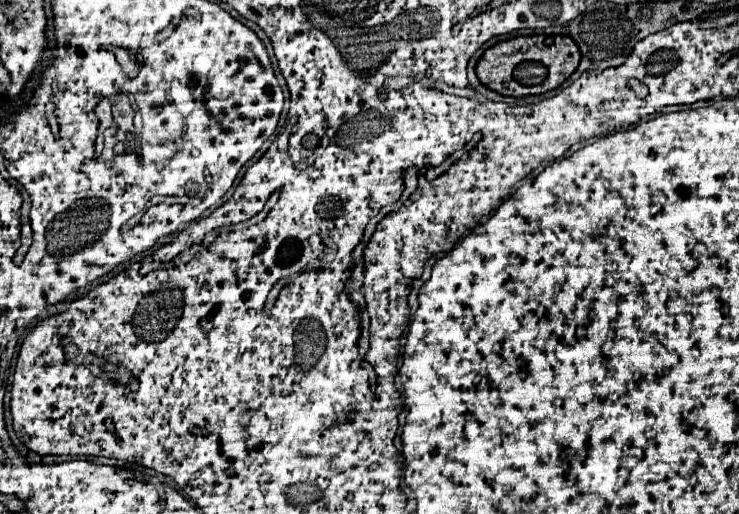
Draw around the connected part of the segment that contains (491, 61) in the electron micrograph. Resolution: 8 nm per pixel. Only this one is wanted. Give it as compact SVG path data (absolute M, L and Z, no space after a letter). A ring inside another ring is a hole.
M528 35L528 37L514 37L514 39L506 39L496 43L494 47L486 49L482 59L476 65L476 73L478 79L482 81L482 85L486 85L488 89L500 93L500 95L510 95L510 97L524 97L524 95L542 95L546 91L556 89L558 85L562 85L578 67L580 63L580 49L578 45L568 37L568 35ZM522 61L540 61L548 67L548 75L540 85L534 87L526 87L520 85L518 81L514 81L512 71L518 63Z

